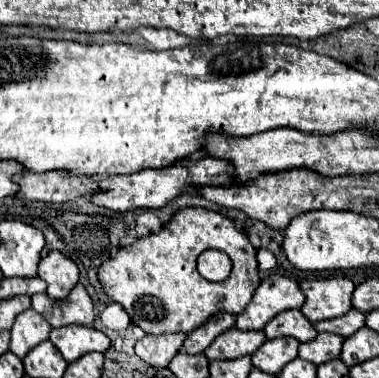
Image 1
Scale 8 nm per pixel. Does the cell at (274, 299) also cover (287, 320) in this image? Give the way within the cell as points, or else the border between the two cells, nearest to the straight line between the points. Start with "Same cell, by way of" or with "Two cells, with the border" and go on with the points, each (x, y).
Two cells, with the border (264, 330), (264, 327), (274, 317), (276, 317), (278, 313), (290, 309), (301, 308)

